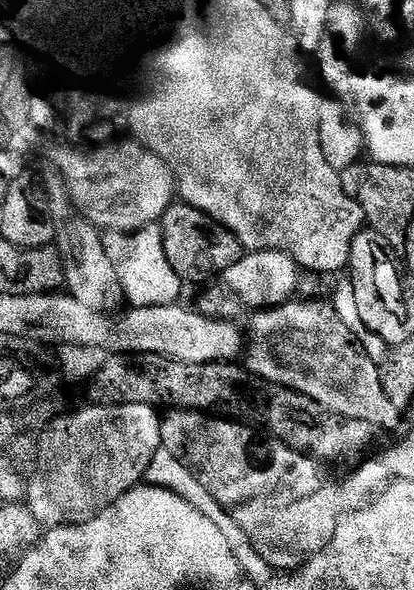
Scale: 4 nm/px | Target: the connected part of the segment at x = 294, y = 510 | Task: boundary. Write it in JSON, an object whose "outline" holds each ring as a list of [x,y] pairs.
{"outline":[[[170,408],[161,415],[162,420],[162,445],[165,449],[172,452],[172,456],[183,459],[190,471],[198,477],[200,484],[204,484],[204,488],[208,488],[208,492],[212,492],[212,496],[216,496],[216,504],[220,504],[232,516],[232,520],[236,520],[236,524],[240,524],[240,528],[244,531],[244,536],[248,536],[248,540],[252,544],[252,548],[256,548],[256,552],[260,552],[260,556],[264,556],[264,560],[271,568],[279,572],[293,572],[301,570],[306,563],[311,562],[316,556],[320,556],[320,552],[324,552],[324,548],[328,548],[332,536],[336,536],[336,524],[342,519],[344,513],[340,504],[340,482],[329,465],[323,459],[315,458],[303,451],[289,446],[287,442],[278,438],[274,433],[267,432],[265,429],[259,428],[257,425],[249,426],[246,422],[233,422],[230,418],[217,418],[217,413],[207,412],[204,410],[188,410],[185,408]]]}

